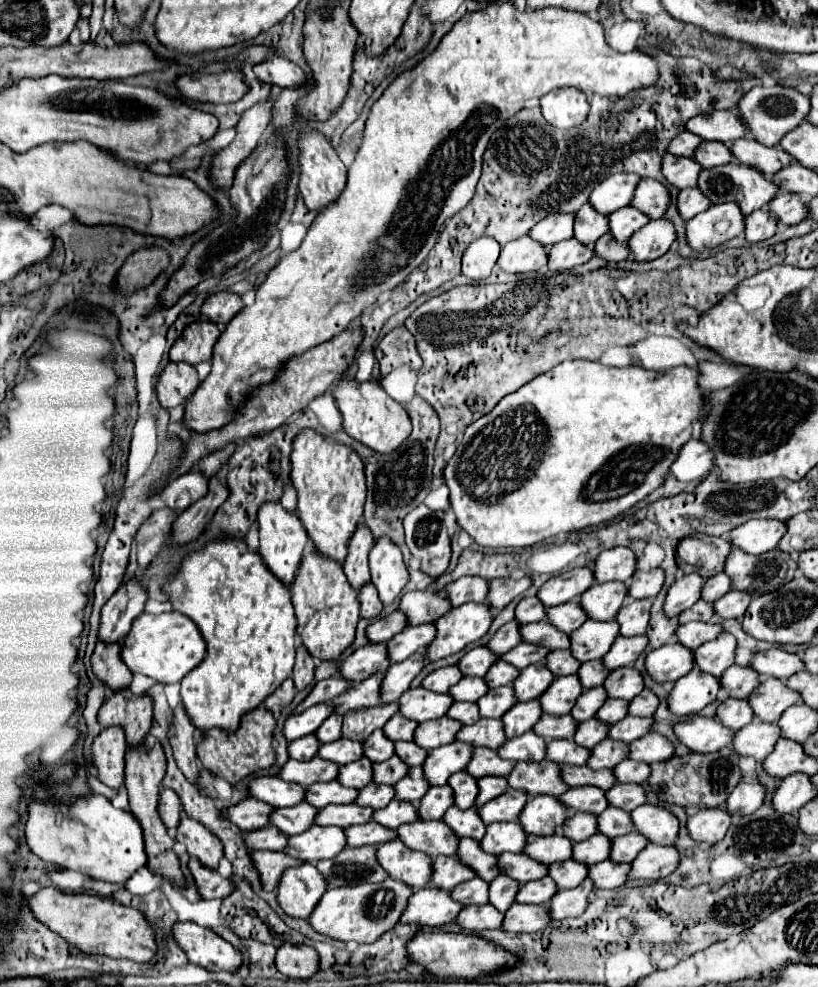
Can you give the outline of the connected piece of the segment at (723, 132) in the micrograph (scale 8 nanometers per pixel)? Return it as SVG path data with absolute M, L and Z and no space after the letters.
M713 111L709 115L697 115L685 123L685 129L703 141L719 141L731 145L731 141L745 137L747 127L739 123L735 111Z

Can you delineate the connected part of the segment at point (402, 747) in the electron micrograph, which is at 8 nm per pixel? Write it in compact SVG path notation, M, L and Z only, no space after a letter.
M399 741L399 743L395 743L395 755L401 757L409 767L415 767L415 765L423 765L427 751L423 751L421 747L417 747L411 741Z

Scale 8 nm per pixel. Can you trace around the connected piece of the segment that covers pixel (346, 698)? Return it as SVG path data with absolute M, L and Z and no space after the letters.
M381 673L371 675L359 685L351 685L345 693L341 693L337 699L331 701L333 711L339 715L345 715L351 709L359 707L373 707L379 705L379 683L383 681Z

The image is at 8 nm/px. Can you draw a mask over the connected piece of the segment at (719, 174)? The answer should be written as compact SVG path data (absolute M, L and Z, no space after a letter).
M731 161L727 165L713 167L713 169L703 169L699 173L697 187L711 201L711 205L731 201L731 203L739 205L739 209L741 209L743 215L749 215L749 213L753 213L757 209L763 209L773 199L773 195L779 191L775 187L775 183L771 183L769 179L765 179L763 175L759 175L759 171L755 171L751 167L743 167L741 163L735 163L735 161Z

